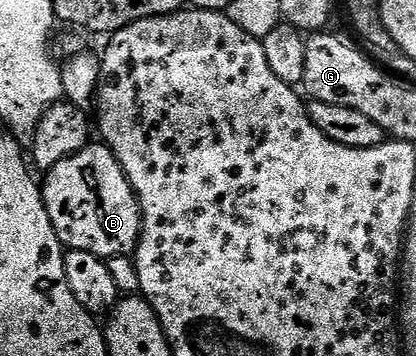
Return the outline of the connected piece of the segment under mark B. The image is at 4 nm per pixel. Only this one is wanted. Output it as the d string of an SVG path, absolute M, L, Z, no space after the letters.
M89 143L81 151L69 155L69 159L61 159L53 168L46 170L42 178L41 188L45 211L49 211L49 219L53 223L53 231L62 243L64 250L76 249L89 251L89 255L101 258L116 257L122 253L134 254L135 244L139 241L139 200L125 175L125 171L117 163L110 149L102 143Z

